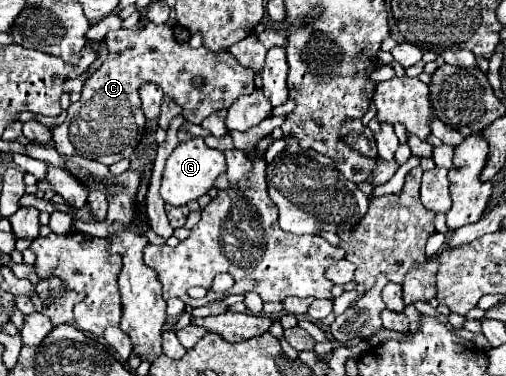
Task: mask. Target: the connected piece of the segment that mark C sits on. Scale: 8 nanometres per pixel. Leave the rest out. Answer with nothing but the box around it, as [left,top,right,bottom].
[53,23,255,165]

